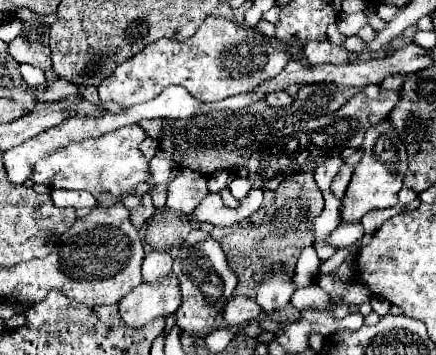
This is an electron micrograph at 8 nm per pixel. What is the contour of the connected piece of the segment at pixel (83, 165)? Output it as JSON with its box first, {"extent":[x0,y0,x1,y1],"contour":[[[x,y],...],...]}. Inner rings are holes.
{"extent":[31,124,151,198],"contour":[[[133,124],[133,126],[123,126],[99,138],[89,138],[65,146],[55,154],[47,156],[45,160],[37,162],[31,180],[35,184],[45,184],[51,190],[67,188],[67,190],[87,190],[93,196],[99,196],[101,192],[109,192],[115,198],[129,196],[137,184],[147,182],[151,176],[149,162],[139,150],[139,144],[145,140],[145,136],[147,136],[145,130],[139,124]]]}

